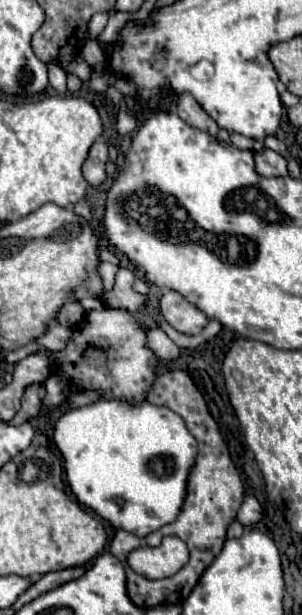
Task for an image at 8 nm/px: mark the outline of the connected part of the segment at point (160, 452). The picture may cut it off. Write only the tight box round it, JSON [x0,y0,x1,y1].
[52,400,196,538]

